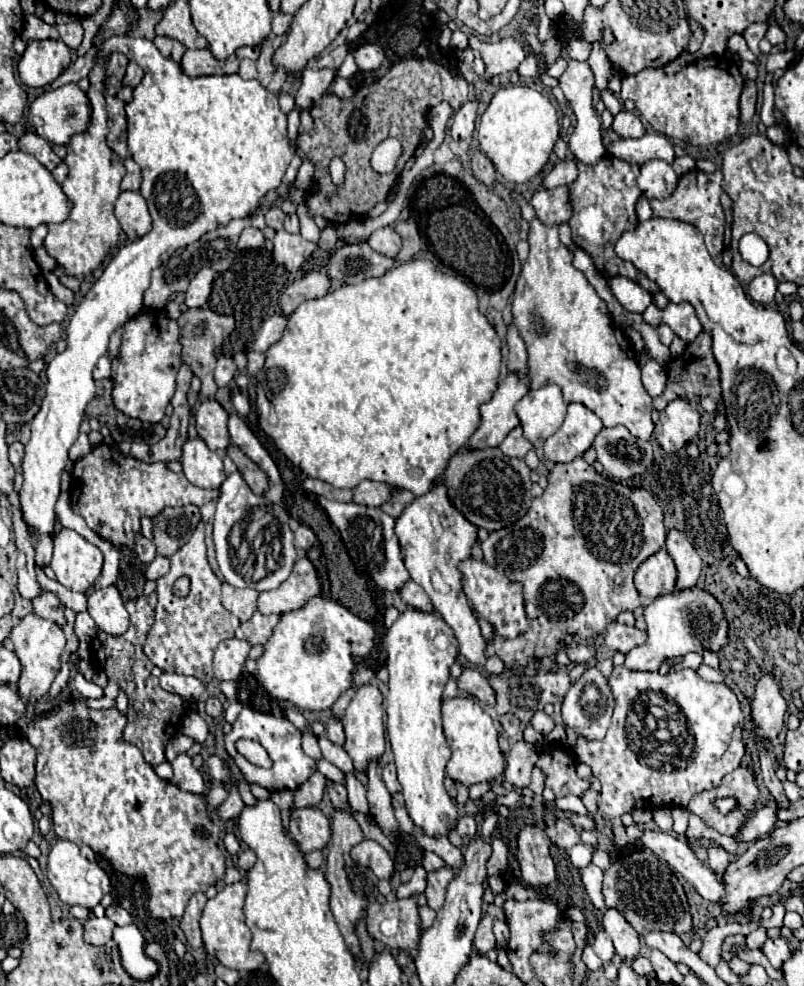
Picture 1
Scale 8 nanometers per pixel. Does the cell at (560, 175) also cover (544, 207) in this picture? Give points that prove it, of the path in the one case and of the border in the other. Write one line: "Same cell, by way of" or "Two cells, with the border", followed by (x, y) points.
Two cells, with the border (540, 186), (545, 188), (557, 188), (557, 186), (565, 185), (569, 187)

